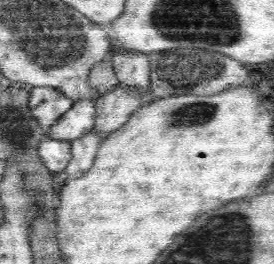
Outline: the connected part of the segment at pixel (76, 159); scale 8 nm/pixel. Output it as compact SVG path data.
M95 129L91 130L91 134L81 136L71 143L71 160L66 166L67 178L79 178L86 170L93 166L95 155L99 151L102 139L98 138Z

